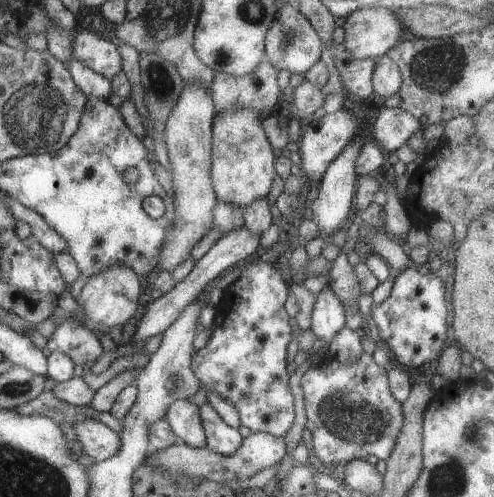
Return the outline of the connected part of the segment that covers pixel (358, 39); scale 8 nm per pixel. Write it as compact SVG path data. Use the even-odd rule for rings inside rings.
M383 7L354 10L342 25L342 45L356 59L376 59L406 37L393 11Z

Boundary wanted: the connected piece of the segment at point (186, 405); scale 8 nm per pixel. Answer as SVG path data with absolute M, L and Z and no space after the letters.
M175 399L167 409L164 419L181 443L190 447L206 446L204 430L198 415L198 406L187 399Z

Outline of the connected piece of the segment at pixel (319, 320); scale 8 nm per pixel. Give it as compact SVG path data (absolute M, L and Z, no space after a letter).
M329 287L316 294L309 330L323 344L330 342L345 324L344 308Z

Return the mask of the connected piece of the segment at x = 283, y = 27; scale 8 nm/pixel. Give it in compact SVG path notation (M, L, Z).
M279 2L273 20L264 36L266 57L275 69L289 70L291 74L303 74L321 56L321 39L312 24L297 10L293 3Z

